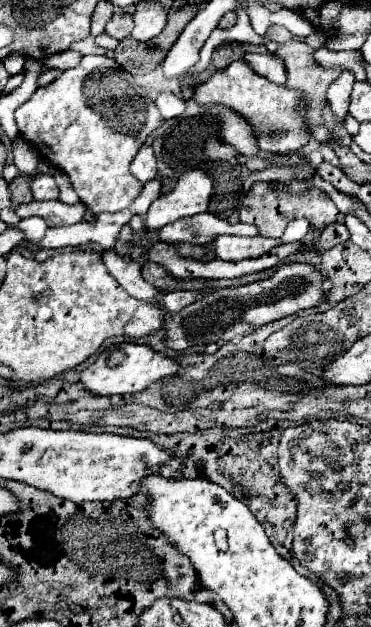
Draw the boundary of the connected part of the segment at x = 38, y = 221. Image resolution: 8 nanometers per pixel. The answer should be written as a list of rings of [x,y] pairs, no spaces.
[[[26,218],[26,220],[22,220],[16,228],[20,228],[20,230],[26,232],[28,242],[38,242],[38,240],[44,236],[44,232],[46,232],[48,226],[44,224],[42,218]]]

